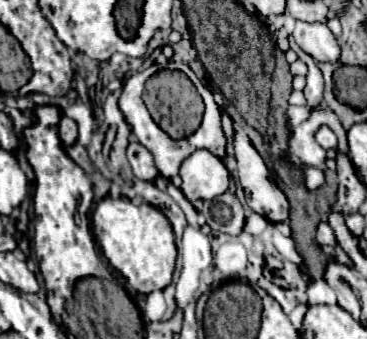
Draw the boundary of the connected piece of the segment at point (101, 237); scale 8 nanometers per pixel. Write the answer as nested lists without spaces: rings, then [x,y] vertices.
[[[105,198],[93,212],[93,236],[113,268],[117,268],[139,294],[151,294],[169,286],[177,248],[171,222],[167,216],[143,202],[135,206],[127,198]]]

